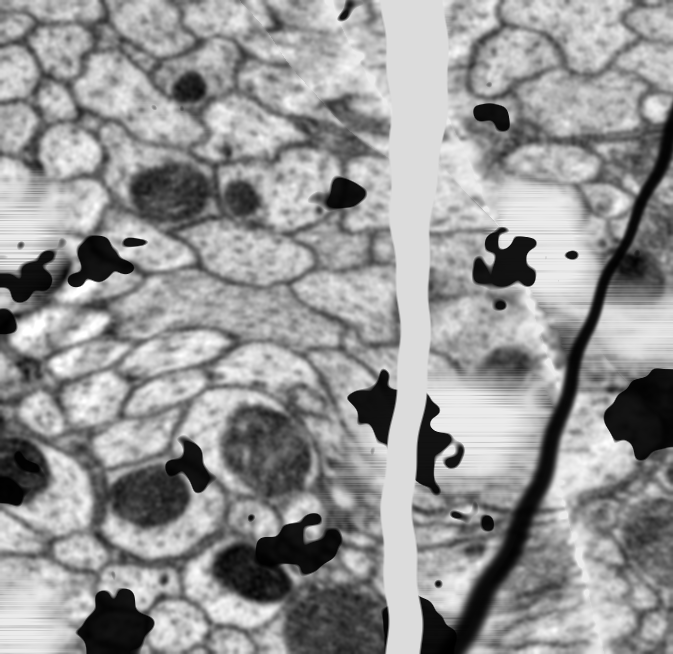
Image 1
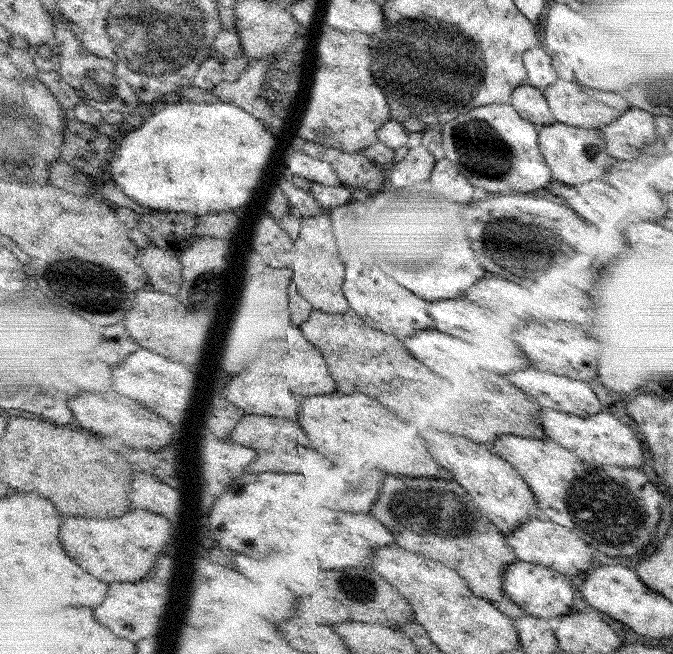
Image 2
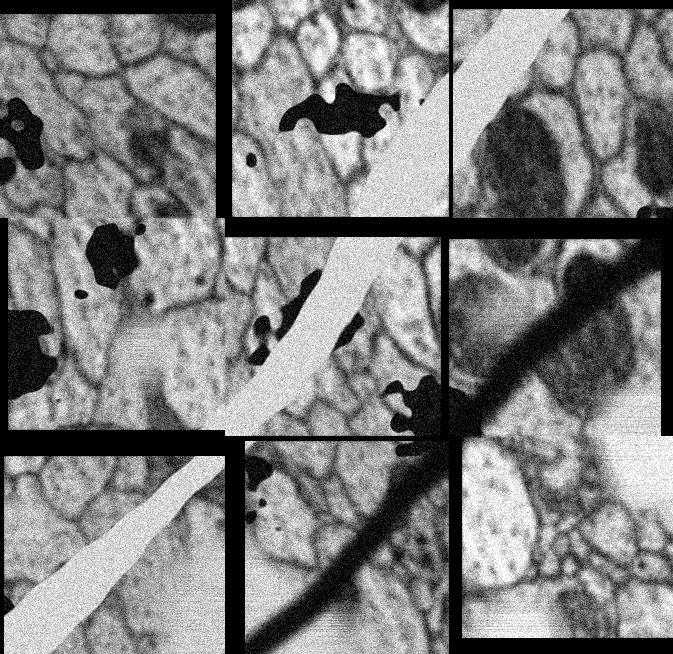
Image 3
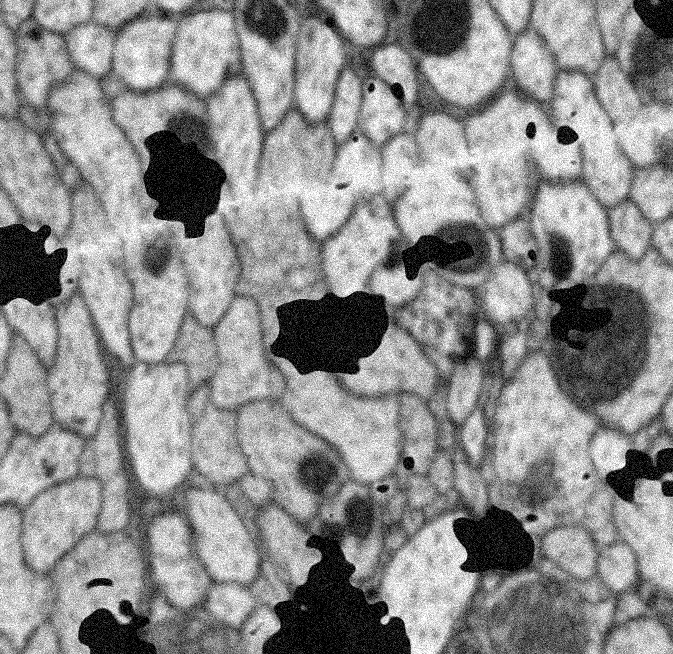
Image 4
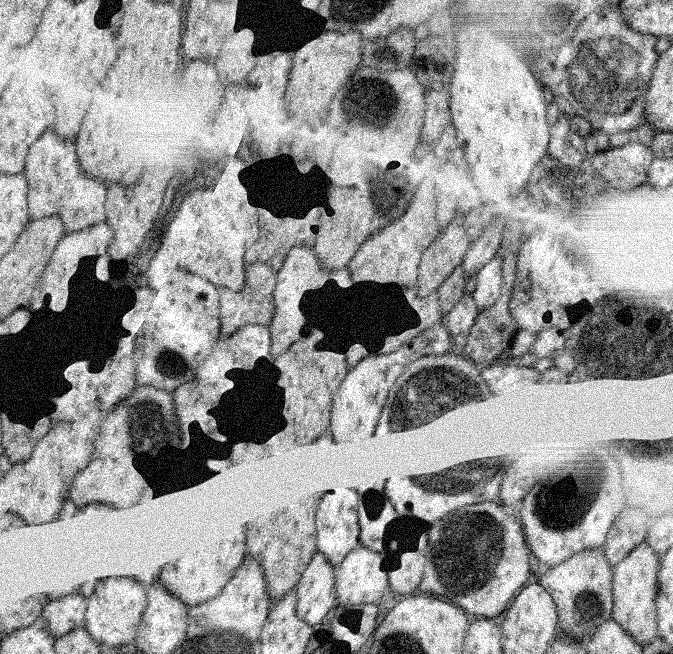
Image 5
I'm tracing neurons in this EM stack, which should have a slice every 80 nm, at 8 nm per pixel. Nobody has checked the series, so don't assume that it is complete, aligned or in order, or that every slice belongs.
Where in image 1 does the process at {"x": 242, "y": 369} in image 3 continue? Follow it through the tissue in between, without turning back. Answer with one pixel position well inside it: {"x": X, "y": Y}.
{"x": 468, "y": 259}

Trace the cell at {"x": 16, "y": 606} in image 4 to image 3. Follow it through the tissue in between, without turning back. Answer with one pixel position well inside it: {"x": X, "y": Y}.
{"x": 35, "y": 543}

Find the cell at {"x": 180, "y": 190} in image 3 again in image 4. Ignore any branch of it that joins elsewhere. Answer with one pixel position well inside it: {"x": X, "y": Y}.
{"x": 211, "y": 276}

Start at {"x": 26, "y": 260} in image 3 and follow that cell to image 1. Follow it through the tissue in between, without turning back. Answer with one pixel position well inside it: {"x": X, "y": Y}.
{"x": 309, "y": 3}

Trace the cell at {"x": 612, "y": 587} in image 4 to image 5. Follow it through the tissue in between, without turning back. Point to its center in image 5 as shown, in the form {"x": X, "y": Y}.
{"x": 664, "y": 170}

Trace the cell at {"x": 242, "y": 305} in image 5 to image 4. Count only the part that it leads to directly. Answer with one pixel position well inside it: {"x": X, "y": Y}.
{"x": 193, "y": 345}

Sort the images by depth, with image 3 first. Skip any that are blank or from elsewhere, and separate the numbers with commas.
3, 5, 2, 1, 4

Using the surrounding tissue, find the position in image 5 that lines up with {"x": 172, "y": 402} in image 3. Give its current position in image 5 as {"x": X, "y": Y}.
{"x": 180, "y": 229}

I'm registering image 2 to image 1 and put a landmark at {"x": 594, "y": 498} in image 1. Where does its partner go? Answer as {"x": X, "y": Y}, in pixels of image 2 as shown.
{"x": 203, "y": 97}

